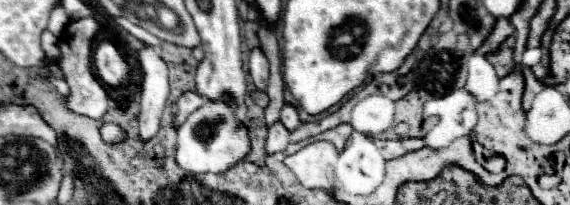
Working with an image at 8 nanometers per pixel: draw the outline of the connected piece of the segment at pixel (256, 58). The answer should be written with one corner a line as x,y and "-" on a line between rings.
260,48
252,50
250,52
250,62
248,62
248,72
252,76
252,84
258,88
258,90
266,90
268,86
268,76
270,76
270,70
268,70
268,60
264,56
264,52

